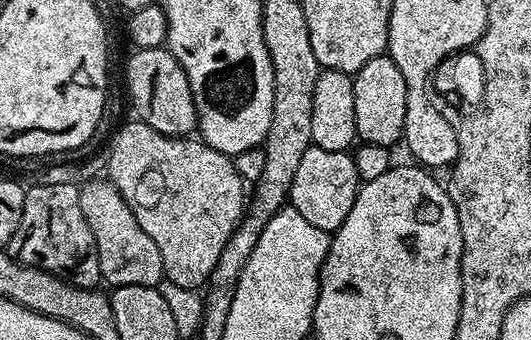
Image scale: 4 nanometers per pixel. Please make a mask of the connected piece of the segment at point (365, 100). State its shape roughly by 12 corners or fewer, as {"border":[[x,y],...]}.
{"border":[[387,54],[352,73],[355,126],[392,149],[405,135],[407,82]]}

